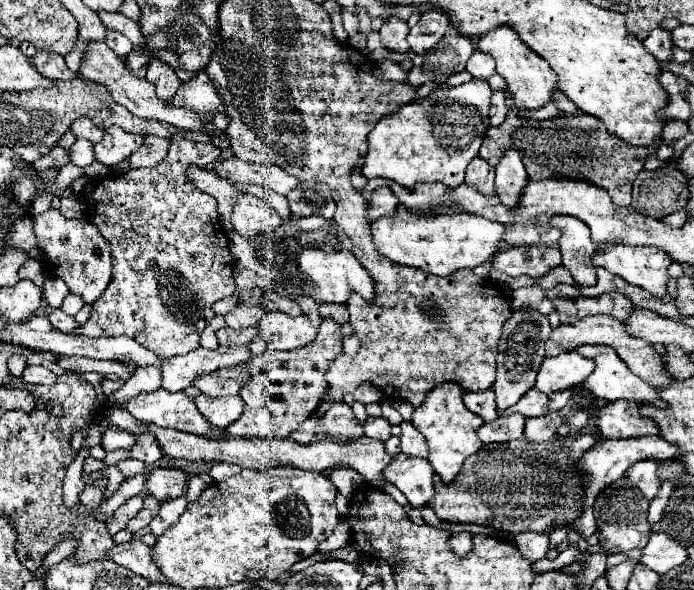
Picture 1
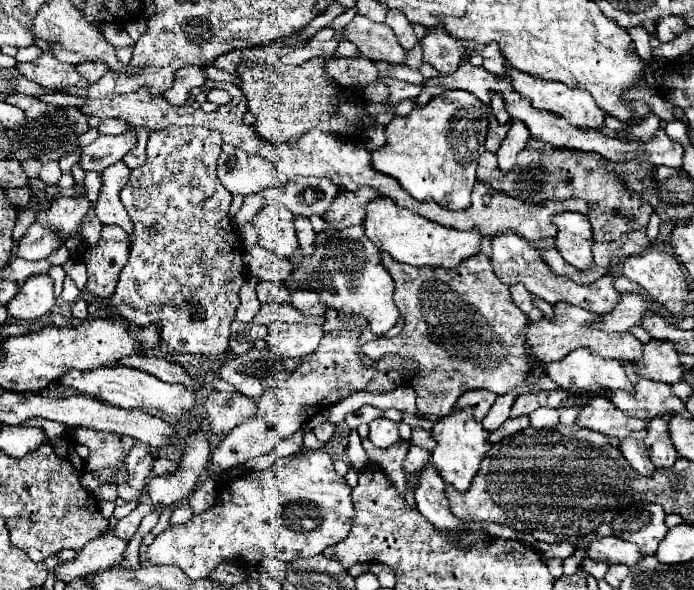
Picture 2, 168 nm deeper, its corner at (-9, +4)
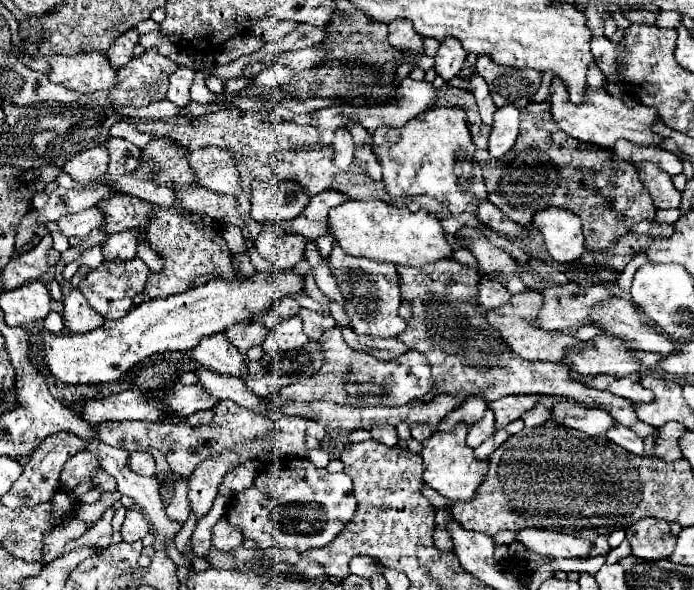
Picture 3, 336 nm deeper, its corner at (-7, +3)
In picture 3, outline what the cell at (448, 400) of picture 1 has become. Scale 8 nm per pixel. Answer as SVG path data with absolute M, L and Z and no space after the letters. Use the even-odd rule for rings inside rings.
M457 424L451 432L435 432L423 442L423 480L449 500L471 500L479 482L487 474L487 460L477 460L473 448L469 448L465 442L467 432L467 424Z

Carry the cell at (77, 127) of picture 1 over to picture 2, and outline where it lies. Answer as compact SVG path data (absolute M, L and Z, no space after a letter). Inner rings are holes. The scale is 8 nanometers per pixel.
M103 119L103 123L99 125L101 135L121 135L121 133L125 133L129 129L131 127L121 119Z

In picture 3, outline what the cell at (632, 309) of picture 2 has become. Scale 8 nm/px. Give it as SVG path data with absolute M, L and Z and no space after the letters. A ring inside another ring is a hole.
M575 284L551 286L543 290L543 308L537 316L537 324L545 330L567 330L591 324L589 310L599 302L611 300L613 292L607 284L579 288Z

